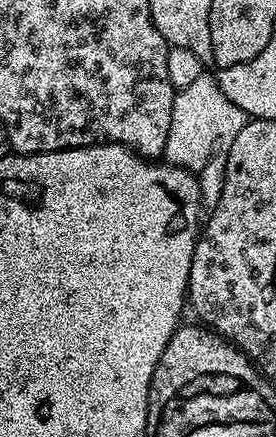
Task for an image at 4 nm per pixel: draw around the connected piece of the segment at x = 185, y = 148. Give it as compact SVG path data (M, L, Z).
M214 76L199 77L189 83L189 87L176 92L165 157L170 164L179 165L195 174L204 206L210 207L217 203L223 190L223 172L229 147L233 147L233 139L237 139L241 127L245 127L248 120L247 114L241 111L241 107L237 107L237 103L229 103L225 91L221 91Z

